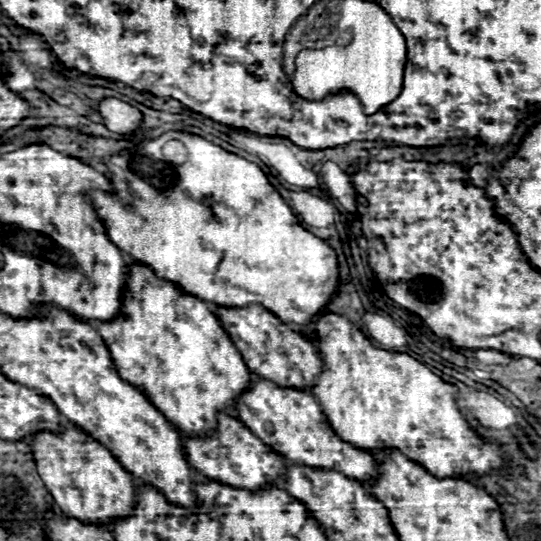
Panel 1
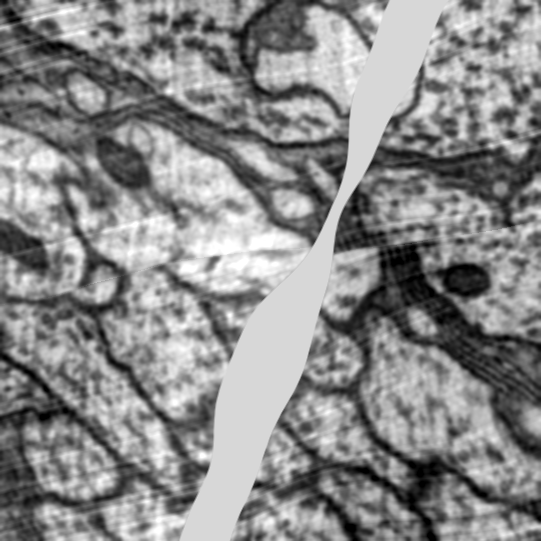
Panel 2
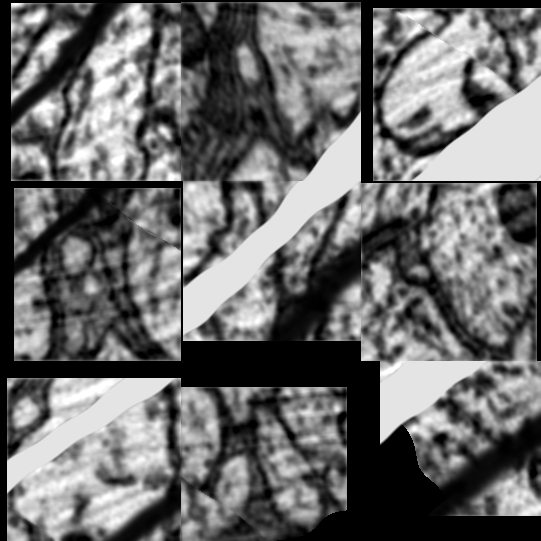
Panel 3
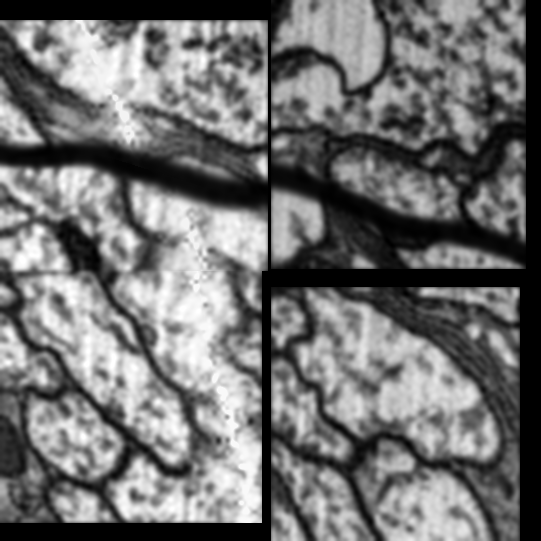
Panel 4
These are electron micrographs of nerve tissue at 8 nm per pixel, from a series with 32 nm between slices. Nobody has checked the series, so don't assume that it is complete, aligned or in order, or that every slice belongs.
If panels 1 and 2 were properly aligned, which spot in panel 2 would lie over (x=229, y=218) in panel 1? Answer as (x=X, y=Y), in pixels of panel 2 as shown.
(x=190, y=219)

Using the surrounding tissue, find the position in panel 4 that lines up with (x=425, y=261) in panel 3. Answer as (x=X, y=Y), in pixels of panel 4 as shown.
(x=432, y=169)

